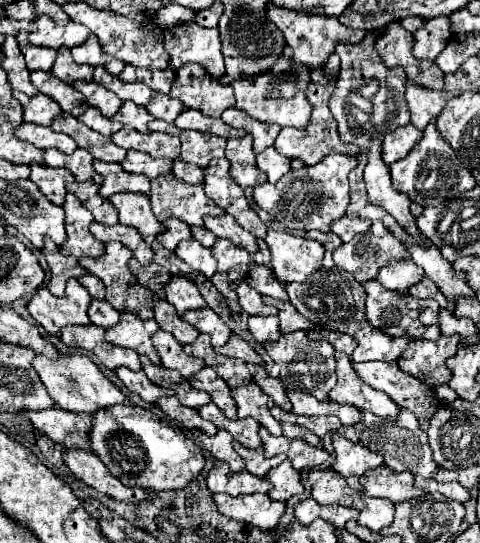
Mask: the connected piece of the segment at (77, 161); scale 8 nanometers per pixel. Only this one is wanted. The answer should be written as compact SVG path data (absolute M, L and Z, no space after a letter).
M48 148L44 150L44 160L52 168L68 168L78 182L94 180L96 184L102 184L102 176L94 170L94 156L84 148L78 148L74 154L62 154L54 148Z

